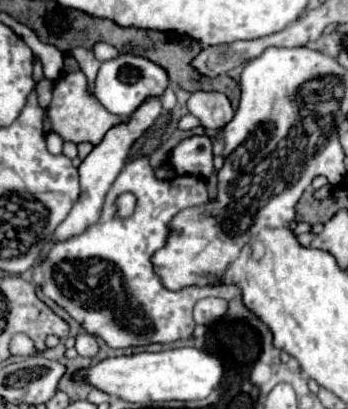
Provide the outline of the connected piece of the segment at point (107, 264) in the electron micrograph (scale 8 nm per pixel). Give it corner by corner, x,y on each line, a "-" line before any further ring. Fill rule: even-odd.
147,158
125,164
105,198
99,222
81,236
65,244
55,244
47,258
33,268
33,284
81,322
89,334
103,338
111,348
187,340
193,336
195,322
191,312
197,300
205,296
231,300
239,292
235,284
187,286
173,292
163,286
153,270
151,256
165,246
173,216
183,208
201,204
209,204
205,178
175,176
171,180
159,180
-
123,192
133,192
137,198
135,212
129,218
117,216
115,200

